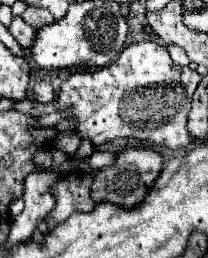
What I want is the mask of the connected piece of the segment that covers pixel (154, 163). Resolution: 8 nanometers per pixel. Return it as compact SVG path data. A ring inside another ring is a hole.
M125 147L117 153L115 161L109 167L103 167L93 175L91 199L95 203L111 201L119 207L135 207L137 203L143 201L143 197L151 189L153 181L159 177L161 167L163 167L161 153L157 153L153 149L145 149L145 147Z

